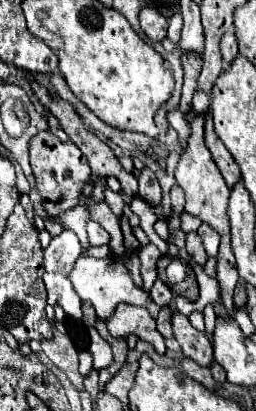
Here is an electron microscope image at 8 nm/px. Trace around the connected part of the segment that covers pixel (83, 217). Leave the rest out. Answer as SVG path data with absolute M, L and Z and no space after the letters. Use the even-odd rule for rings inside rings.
M76 206L76 208L68 210L68 212L64 212L60 218L62 218L64 228L70 228L72 232L76 232L78 238L80 238L80 242L82 242L82 246L86 246L88 244L86 222L90 220L90 210L86 210L84 206Z

